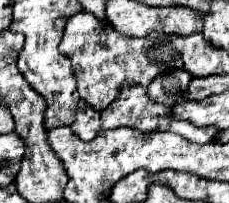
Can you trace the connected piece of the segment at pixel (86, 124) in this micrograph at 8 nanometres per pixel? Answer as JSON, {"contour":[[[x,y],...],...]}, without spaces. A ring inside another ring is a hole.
{"contour":[[[79,101],[77,105],[77,113],[75,113],[75,123],[71,125],[71,129],[79,135],[84,141],[91,141],[95,135],[101,131],[101,123],[99,123],[99,111],[91,109],[91,105],[87,105],[85,101]]]}

